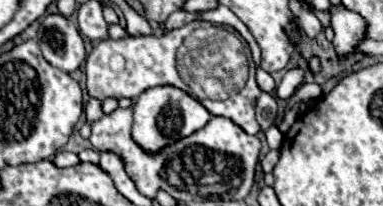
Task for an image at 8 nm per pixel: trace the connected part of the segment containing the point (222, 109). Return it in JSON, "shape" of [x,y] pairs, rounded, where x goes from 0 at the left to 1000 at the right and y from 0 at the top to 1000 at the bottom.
{"shape":[[[648,218],[640,233],[650,306],[650,393],[645,393],[645,413],[619,461],[598,471],[593,490],[535,481],[530,519],[551,558],[577,558],[577,568],[593,568],[593,578],[614,587],[650,655],[671,655],[681,636],[681,617],[676,617],[676,597],[666,578],[666,490],[681,461],[681,432],[668,403],[668,316],[658,286],[655,248]]]}

